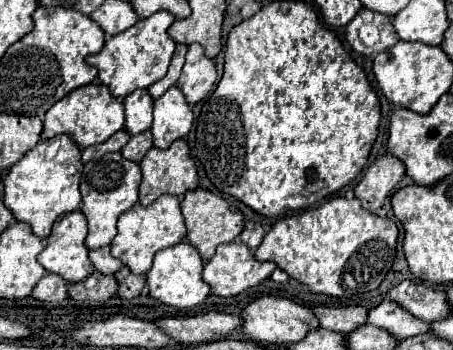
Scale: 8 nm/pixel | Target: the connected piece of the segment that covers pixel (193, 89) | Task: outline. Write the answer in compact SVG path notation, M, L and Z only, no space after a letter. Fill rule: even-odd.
M191 44L185 56L185 66L177 80L177 88L183 92L189 106L201 102L211 90L217 80L217 68L213 60L203 54L203 48Z

